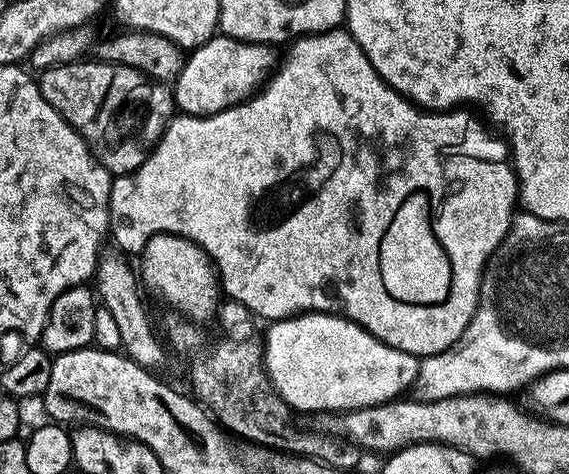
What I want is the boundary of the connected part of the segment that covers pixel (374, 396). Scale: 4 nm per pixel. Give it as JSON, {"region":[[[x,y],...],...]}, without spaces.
{"region":[[[304,312],[296,314],[294,318],[281,318],[270,323],[265,337],[265,365],[267,374],[271,377],[271,383],[275,385],[275,390],[291,405],[292,411],[299,410],[335,410],[334,412],[346,412],[348,410],[360,410],[366,406],[382,406],[384,402],[389,402],[400,397],[402,390],[407,390],[416,385],[419,377],[420,359],[414,354],[406,354],[381,340],[377,340],[368,330],[361,329],[356,322],[350,322],[348,318],[338,314],[325,314],[322,312]]]}

